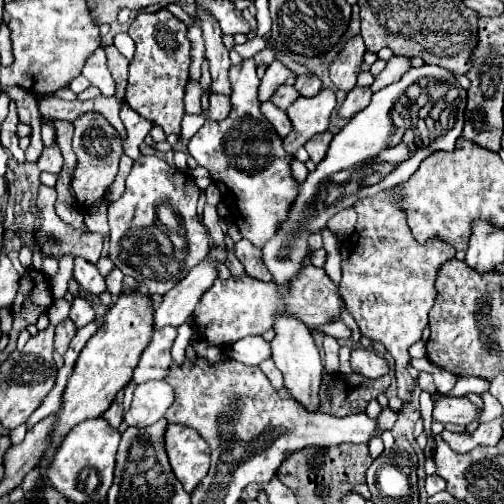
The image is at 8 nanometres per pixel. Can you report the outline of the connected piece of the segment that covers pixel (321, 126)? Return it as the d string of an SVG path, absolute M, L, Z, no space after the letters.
M323 88L313 98L299 98L291 108L287 108L287 116L291 120L291 132L283 138L283 148L295 156L295 150L299 150L307 140L311 140L315 134L327 130L329 118L335 110L335 92L331 88Z

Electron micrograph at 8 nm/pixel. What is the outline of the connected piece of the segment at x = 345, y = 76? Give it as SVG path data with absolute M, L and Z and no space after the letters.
M361 34L349 38L345 48L339 52L339 56L331 62L329 66L329 78L339 90L353 90L357 84L357 74L361 72L363 64L363 54L365 54L365 44Z

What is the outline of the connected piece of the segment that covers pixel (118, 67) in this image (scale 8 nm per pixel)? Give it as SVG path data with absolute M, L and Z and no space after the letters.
M111 44L105 48L107 52L107 68L113 76L113 80L117 82L117 98L123 100L123 90L125 90L125 84L127 84L127 66L129 66L129 60Z

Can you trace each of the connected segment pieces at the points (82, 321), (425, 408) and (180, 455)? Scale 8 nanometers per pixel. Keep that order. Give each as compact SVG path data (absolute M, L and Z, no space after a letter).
M75 298L69 318L75 322L77 328L83 328L83 326L87 326L89 322L95 320L95 310L85 298Z
M421 392L420 395L420 413L423 419L424 433L427 438L433 436L431 432L433 403L429 392Z
M167 424L165 450L177 480L187 492L195 490L195 486L205 478L209 470L207 442L187 426Z

